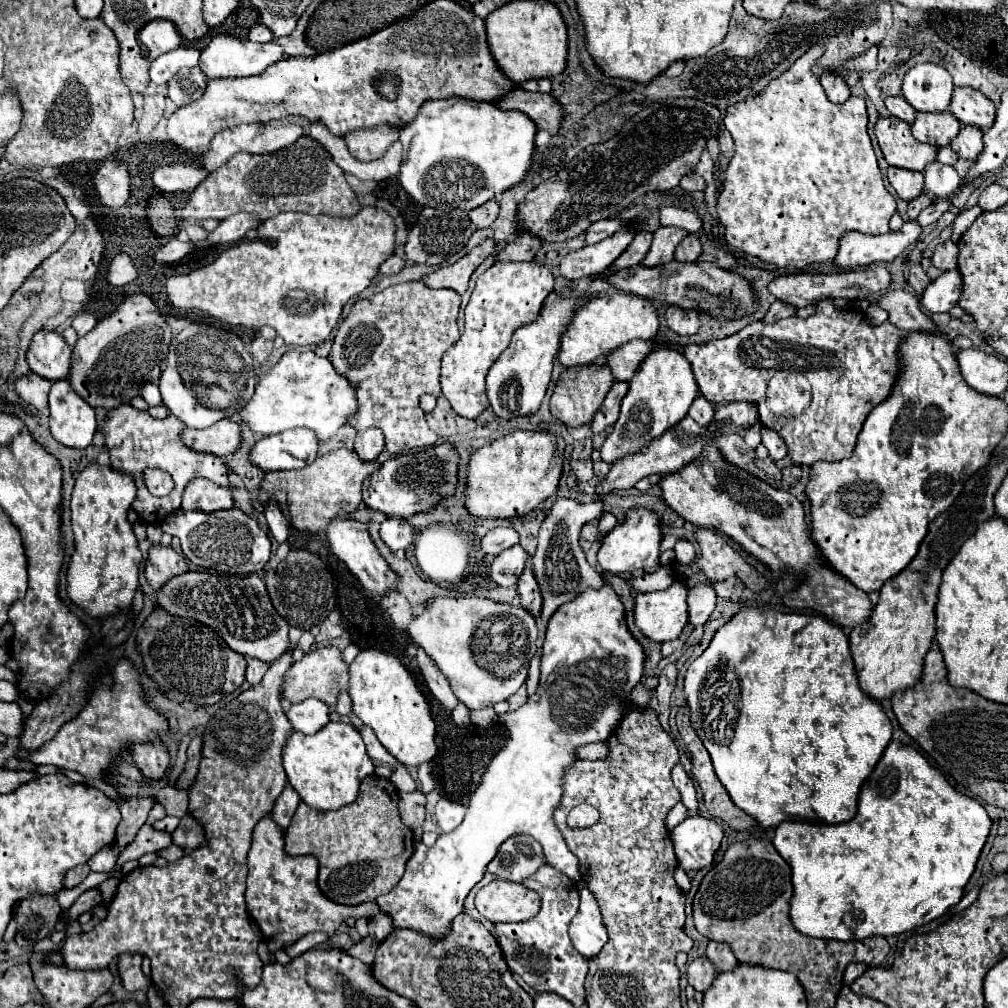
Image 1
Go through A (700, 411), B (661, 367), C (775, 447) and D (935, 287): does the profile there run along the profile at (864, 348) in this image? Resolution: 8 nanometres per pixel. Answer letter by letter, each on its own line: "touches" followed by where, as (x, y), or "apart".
A: touches (707, 398)
B: touches (690, 368)
C: touches (779, 435)
D: apart

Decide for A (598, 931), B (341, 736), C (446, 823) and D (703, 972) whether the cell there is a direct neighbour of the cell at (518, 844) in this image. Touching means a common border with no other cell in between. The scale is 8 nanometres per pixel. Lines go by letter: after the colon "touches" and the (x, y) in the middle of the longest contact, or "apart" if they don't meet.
A: apart
B: apart
C: apart
D: apart

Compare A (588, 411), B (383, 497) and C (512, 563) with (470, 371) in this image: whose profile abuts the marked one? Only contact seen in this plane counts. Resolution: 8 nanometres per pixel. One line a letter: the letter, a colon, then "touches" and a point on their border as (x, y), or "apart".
A: apart
B: apart
C: apart

